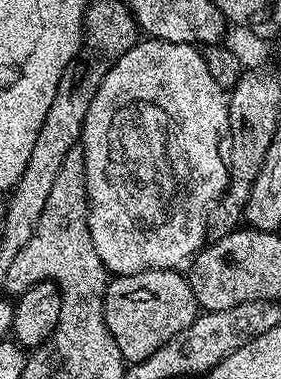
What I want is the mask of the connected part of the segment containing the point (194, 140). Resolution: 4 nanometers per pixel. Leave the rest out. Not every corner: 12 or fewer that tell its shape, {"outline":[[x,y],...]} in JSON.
{"outline":[[150,37],[85,113],[112,276],[179,269],[227,188],[228,98]]}

